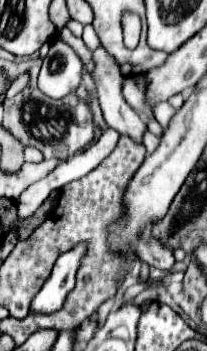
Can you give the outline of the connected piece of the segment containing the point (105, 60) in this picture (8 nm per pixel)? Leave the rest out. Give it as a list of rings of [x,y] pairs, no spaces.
[[[105,47],[93,51],[93,57],[95,57],[93,81],[97,85],[99,103],[107,125],[117,129],[121,135],[129,135],[131,139],[137,139],[137,143],[141,143],[141,137],[145,133],[145,123],[139,117],[139,113],[125,103],[121,95],[123,75],[119,73],[117,63],[113,63],[109,55],[105,55]]]

